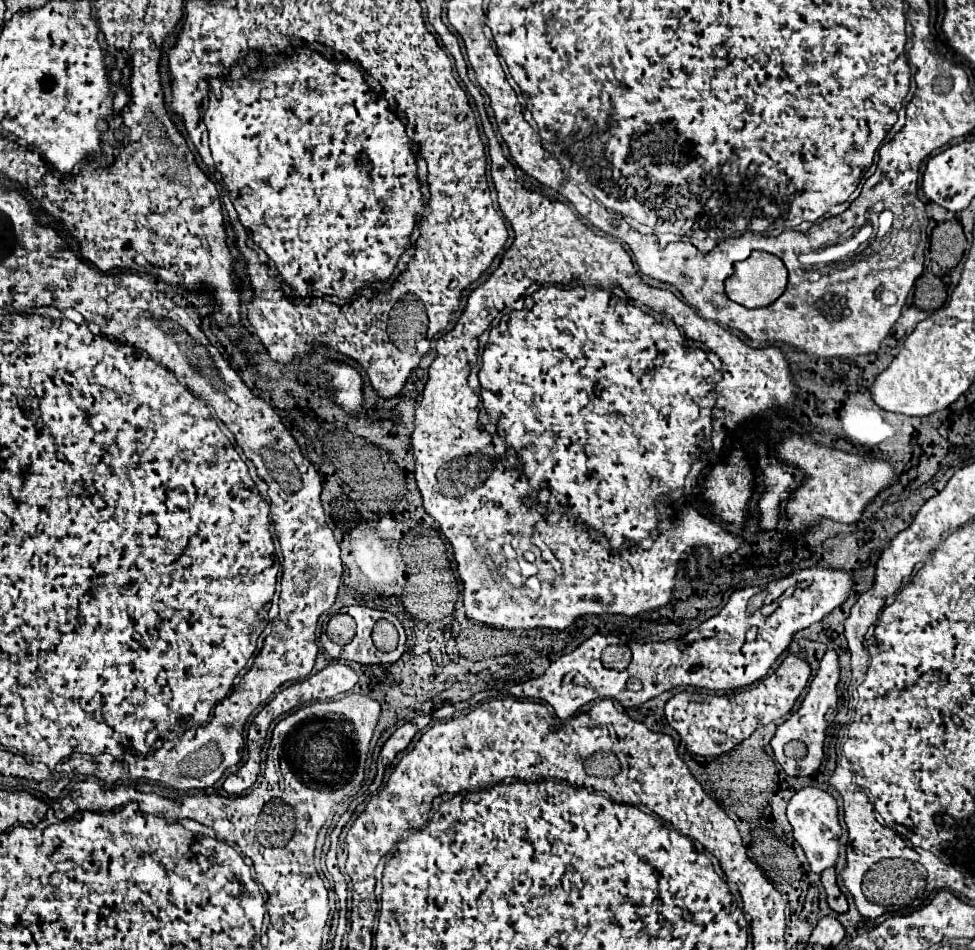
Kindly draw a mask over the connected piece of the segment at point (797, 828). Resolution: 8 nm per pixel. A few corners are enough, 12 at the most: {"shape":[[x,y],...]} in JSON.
{"shape":[[803,788],[787,804],[793,838],[815,874],[835,866],[837,802]]}

